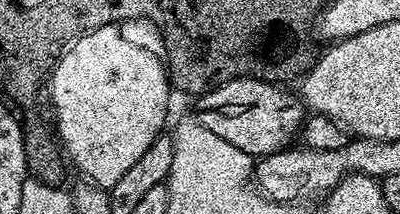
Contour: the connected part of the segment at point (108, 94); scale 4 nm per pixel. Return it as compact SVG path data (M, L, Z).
M116 26L99 28L93 32L87 32L85 36L80 37L72 43L71 48L56 61L56 67L50 73L50 85L52 84L52 104L56 107L56 126L54 124L54 132L58 137L59 143L62 145L63 151L66 153L67 159L76 163L76 168L81 172L85 181L91 182L105 190L114 186L114 182L118 182L118 178L122 178L122 174L126 174L126 170L130 170L130 166L134 166L134 162L138 162L138 158L142 158L142 154L146 154L146 150L150 150L152 143L162 135L165 131L164 123L168 120L168 92L170 93L170 81L168 78L168 69L165 61L159 55L156 56L148 48L143 48L140 44L135 44L132 40L127 40L120 33L121 29Z

